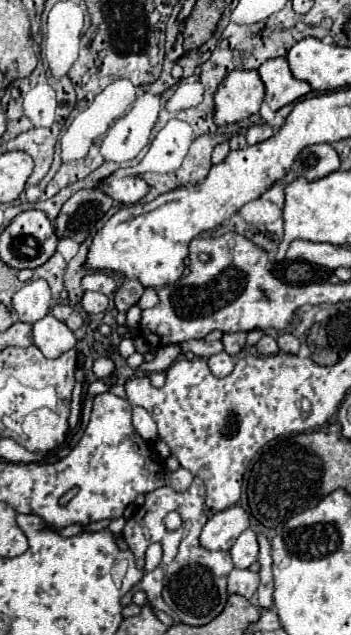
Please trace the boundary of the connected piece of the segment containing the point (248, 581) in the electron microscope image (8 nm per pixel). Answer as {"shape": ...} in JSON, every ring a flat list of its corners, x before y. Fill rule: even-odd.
{"shape":[[232,569,228,575,228,593,238,593,250,599,258,589,258,583,260,583,258,573,250,569]]}

